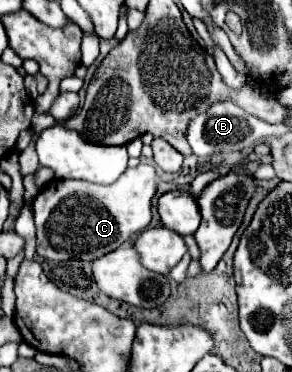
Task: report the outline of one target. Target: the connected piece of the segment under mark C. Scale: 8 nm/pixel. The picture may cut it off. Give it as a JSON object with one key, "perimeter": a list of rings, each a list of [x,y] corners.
{"perimeter":[[[151,164],[127,168],[121,178],[109,186],[83,180],[53,180],[33,200],[37,226],[37,254],[47,260],[97,260],[123,242],[141,234],[153,218],[153,196],[157,192],[157,174]]]}

